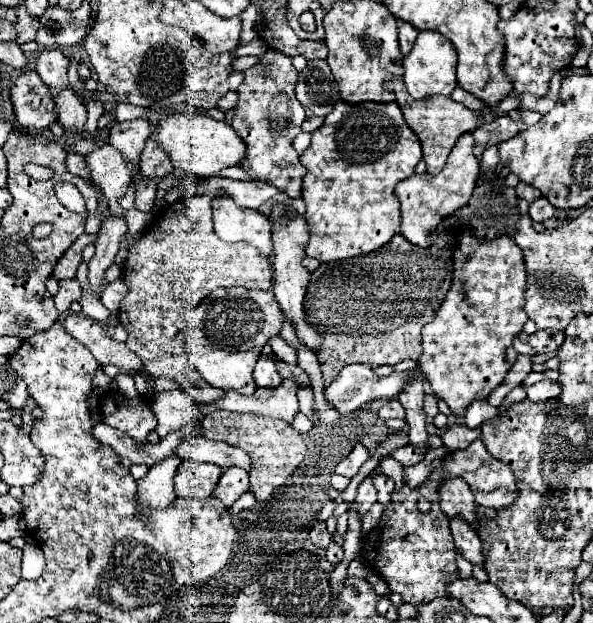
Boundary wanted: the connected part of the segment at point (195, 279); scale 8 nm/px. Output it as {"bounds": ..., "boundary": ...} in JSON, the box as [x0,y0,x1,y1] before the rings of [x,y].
{"bounds":[117,196,273,402],"boundary":[[[193,196],[193,198],[179,198],[167,206],[161,208],[159,216],[153,218],[149,228],[145,228],[143,238],[135,244],[131,254],[127,256],[123,264],[123,278],[129,286],[129,294],[123,298],[117,318],[119,324],[127,330],[127,348],[135,352],[143,364],[145,372],[149,372],[153,378],[171,378],[181,388],[187,390],[197,402],[213,402],[219,396],[225,394],[225,390],[209,386],[199,372],[195,372],[193,366],[189,366],[188,356],[183,348],[183,338],[187,336],[187,330],[191,327],[188,321],[189,313],[195,311],[195,306],[217,286],[245,286],[251,290],[269,290],[273,284],[273,270],[271,262],[257,252],[257,248],[245,244],[245,242],[223,242],[213,232],[213,220],[211,220],[211,196]]]}

